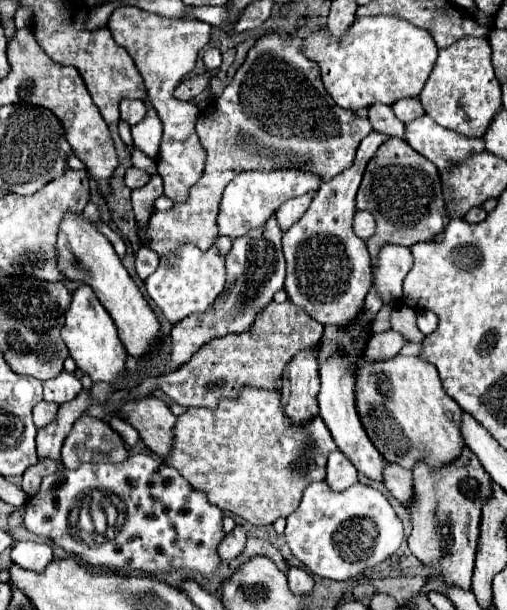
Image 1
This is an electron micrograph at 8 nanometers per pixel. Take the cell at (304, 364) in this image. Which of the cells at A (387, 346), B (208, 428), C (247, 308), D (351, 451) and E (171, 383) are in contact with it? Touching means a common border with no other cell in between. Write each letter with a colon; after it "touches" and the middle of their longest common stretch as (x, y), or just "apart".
A: apart
B: touches (288, 415)
C: apart
D: touches (318, 391)
E: touches (290, 359)

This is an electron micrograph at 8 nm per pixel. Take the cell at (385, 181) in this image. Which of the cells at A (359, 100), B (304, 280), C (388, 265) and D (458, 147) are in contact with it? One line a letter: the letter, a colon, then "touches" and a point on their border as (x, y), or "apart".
A: apart
B: touches (364, 171)
C: touches (396, 243)
D: touches (422, 154)

